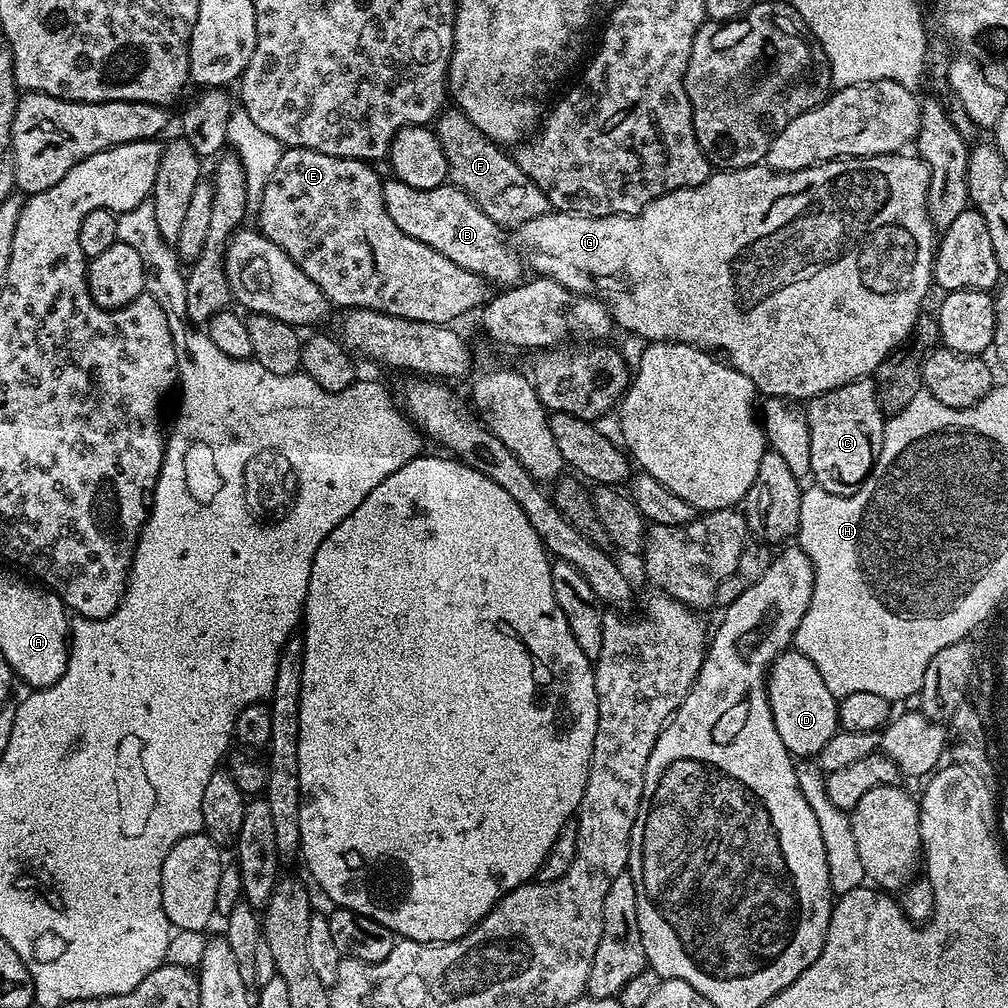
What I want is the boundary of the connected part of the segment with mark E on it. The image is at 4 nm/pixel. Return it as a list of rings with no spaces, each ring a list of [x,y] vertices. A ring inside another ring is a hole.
[[[285,147],[280,153],[278,166],[271,178],[268,179],[268,185],[264,188],[264,193],[261,194],[258,201],[258,207],[260,207],[259,231],[263,232],[266,238],[270,238],[270,242],[274,242],[274,246],[286,250],[286,254],[290,254],[290,258],[303,270],[306,278],[310,278],[310,282],[317,284],[322,290],[322,294],[326,294],[328,301],[333,305],[341,304],[341,309],[344,310],[349,308],[369,308],[375,312],[406,318],[414,322],[451,325],[456,322],[452,320],[466,315],[467,312],[474,311],[476,307],[477,311],[481,306],[487,304],[490,299],[488,281],[483,280],[478,274],[474,274],[470,270],[462,270],[462,266],[450,262],[450,258],[446,258],[446,254],[438,254],[438,250],[426,246],[426,242],[418,242],[418,238],[410,238],[410,234],[402,234],[402,230],[398,230],[398,225],[390,219],[390,214],[386,214],[384,180],[372,168],[375,167],[363,160],[347,160],[346,158],[315,152],[309,148]]]

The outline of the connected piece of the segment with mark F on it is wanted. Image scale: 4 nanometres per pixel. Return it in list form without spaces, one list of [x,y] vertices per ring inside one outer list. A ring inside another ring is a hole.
[[[448,106],[434,121],[434,131],[448,163],[448,180],[468,195],[495,224],[516,229],[550,210],[548,195],[520,169],[501,145],[482,134],[461,108]]]

